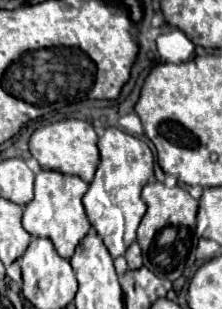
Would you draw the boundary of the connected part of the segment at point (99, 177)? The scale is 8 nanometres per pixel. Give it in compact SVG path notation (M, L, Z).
M108 127L98 141L100 167L88 193L84 195L86 215L98 235L104 239L106 249L112 257L126 253L130 243L136 239L136 229L146 213L146 203L142 201L144 185L154 177L154 155L146 141L118 129Z

